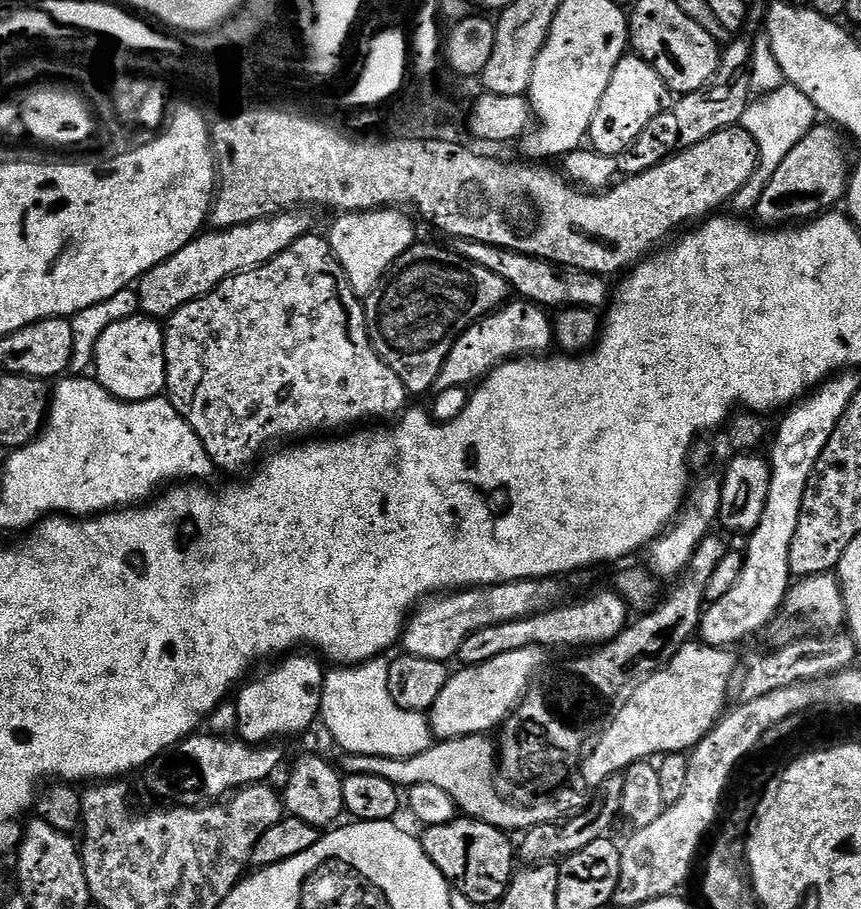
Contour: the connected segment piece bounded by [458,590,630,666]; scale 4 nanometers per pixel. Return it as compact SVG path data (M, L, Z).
M615 590L596 592L593 596L578 601L577 604L565 602L558 608L551 608L549 612L543 612L525 620L515 620L502 626L478 630L478 634L470 634L470 638L466 638L466 642L462 642L458 660L461 665L467 666L469 664L490 662L490 658L498 658L498 654L510 654L523 648L542 648L545 650L551 650L551 648L580 648L576 650L584 650L587 649L584 648L587 644L594 644L590 646L603 646L614 639L623 628L628 627L630 623L628 612L630 613L629 605L625 604L619 592Z

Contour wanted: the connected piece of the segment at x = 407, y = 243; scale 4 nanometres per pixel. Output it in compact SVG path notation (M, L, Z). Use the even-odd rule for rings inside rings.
M394 207L374 212L346 212L335 217L332 233L327 233L326 239L357 296L367 298L379 286L392 263L417 243L418 236L407 214L407 211Z

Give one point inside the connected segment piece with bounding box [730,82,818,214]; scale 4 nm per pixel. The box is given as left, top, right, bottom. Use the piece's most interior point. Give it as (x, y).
(777, 121)

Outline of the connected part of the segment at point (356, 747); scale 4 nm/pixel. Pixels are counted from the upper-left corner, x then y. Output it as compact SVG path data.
M368 660L365 664L336 666L324 677L319 719L341 748L341 753L357 756L370 754L378 758L414 758L434 743L429 717L422 712L402 710L390 698L389 661Z

